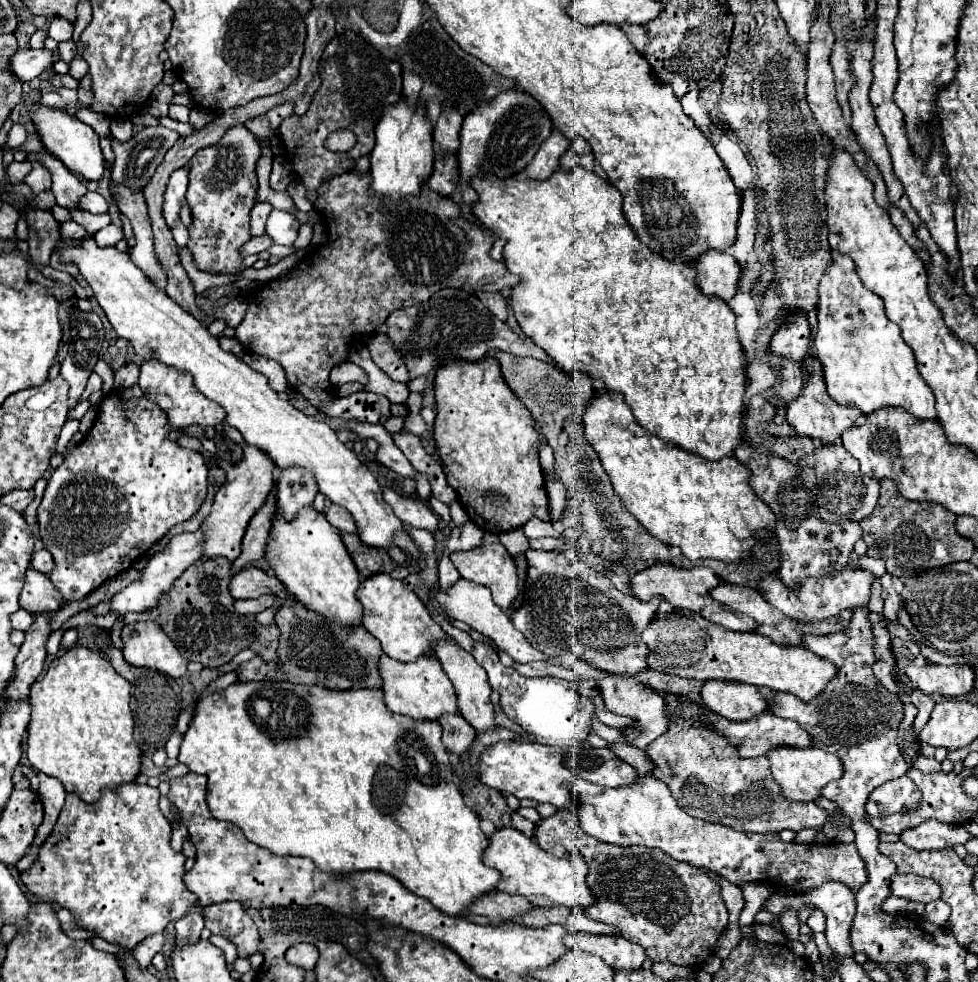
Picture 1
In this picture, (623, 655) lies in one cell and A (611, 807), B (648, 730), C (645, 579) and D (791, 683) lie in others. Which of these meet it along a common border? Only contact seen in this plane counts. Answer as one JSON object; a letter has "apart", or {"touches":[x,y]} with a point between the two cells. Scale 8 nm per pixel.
{"A":"apart","B":{"touches":[623,674]},"C":{"touches":[645,600]},"D":{"touches":[642,632]}}

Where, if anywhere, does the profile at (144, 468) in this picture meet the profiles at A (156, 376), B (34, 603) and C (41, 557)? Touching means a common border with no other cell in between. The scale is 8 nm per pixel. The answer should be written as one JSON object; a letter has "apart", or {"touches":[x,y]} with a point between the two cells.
{"A":{"touches":[157,403]},"B":{"touches":[57,589]},"C":{"touches":[52,558]}}

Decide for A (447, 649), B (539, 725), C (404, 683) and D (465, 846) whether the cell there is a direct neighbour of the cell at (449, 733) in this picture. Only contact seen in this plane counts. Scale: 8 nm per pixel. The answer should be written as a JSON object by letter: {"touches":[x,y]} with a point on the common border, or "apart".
{"A":{"touches":[468,722]},"B":"apart","C":{"touches":[448,713]},"D":{"touches":[441,736]}}

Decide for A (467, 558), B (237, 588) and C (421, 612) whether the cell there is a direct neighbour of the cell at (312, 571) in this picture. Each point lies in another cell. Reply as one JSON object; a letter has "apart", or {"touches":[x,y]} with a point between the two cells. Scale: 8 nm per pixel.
{"A":"apart","B":{"touches":[282,584]},"C":{"touches":[359,602]}}

